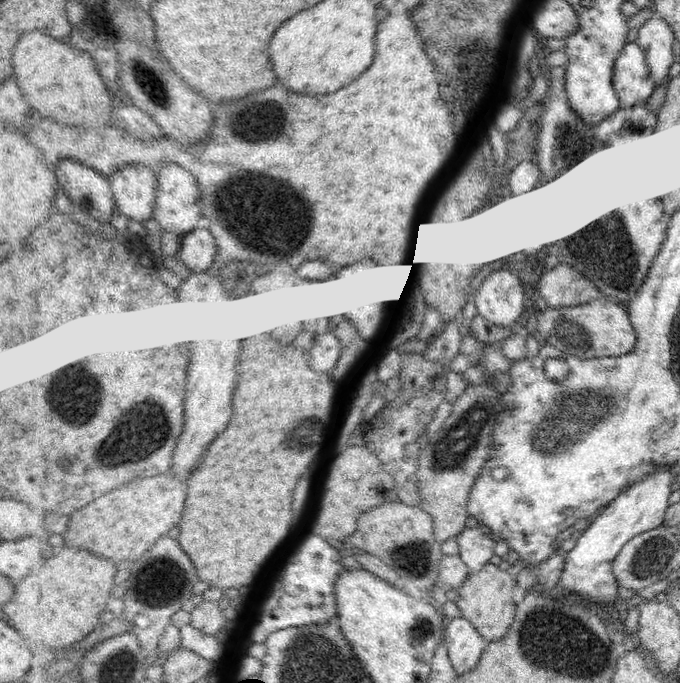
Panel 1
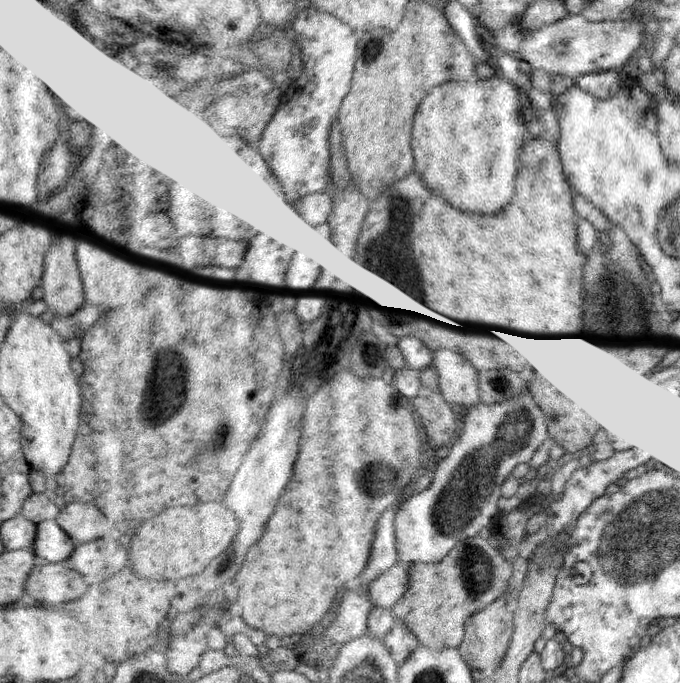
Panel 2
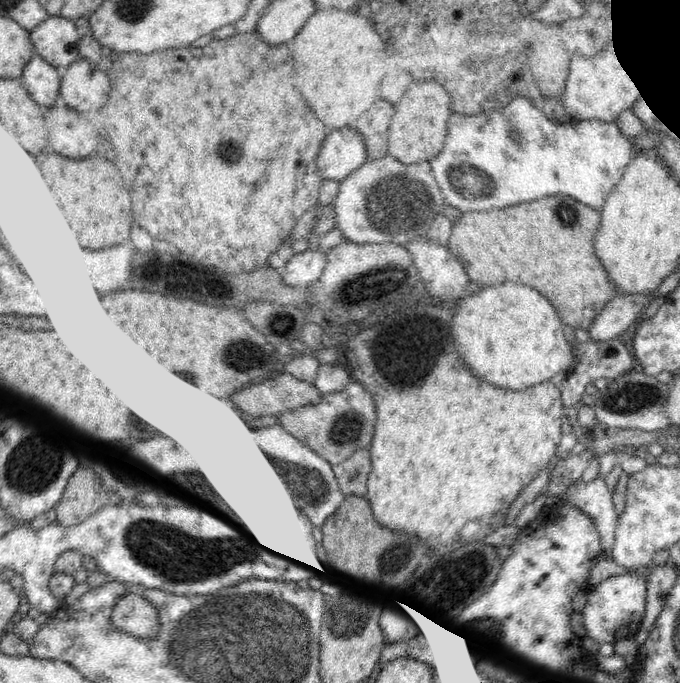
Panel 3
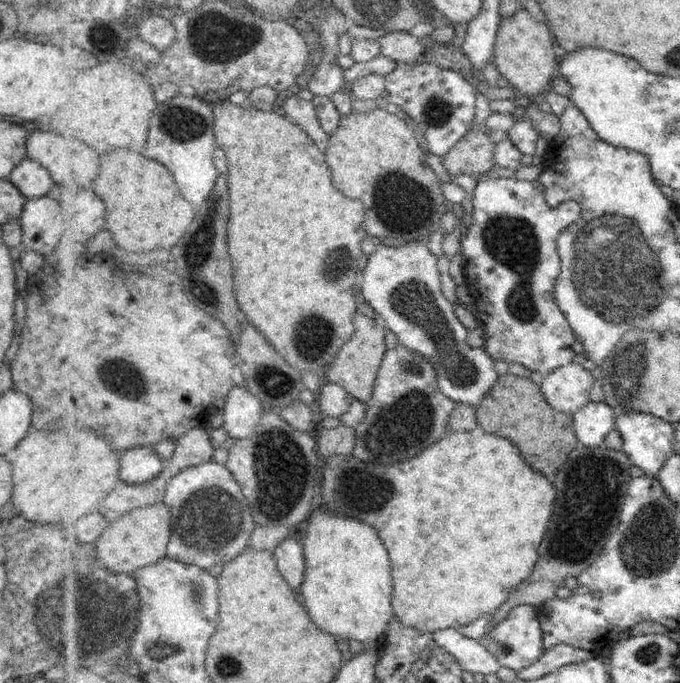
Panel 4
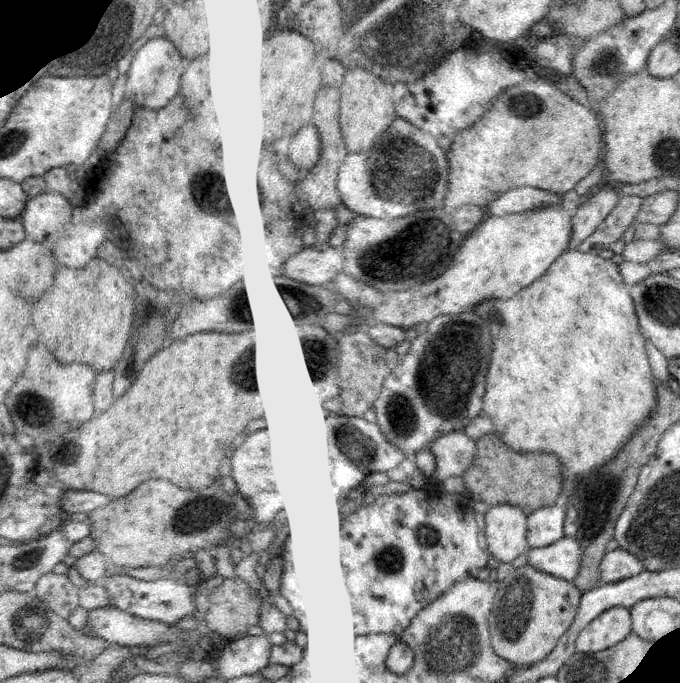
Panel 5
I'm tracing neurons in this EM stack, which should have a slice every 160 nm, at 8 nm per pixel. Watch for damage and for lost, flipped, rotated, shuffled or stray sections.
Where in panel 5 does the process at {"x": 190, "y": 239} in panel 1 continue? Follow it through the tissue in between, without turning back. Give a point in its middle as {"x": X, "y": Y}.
{"x": 314, "y": 266}

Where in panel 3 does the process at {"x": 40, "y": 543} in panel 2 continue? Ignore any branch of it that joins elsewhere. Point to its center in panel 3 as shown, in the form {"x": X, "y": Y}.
{"x": 40, "y": 77}

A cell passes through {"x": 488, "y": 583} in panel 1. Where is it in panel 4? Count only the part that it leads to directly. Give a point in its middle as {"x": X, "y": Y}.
{"x": 523, "y": 54}

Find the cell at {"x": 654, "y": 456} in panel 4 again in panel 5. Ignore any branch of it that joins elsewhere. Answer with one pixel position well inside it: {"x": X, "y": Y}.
{"x": 563, "y": 557}

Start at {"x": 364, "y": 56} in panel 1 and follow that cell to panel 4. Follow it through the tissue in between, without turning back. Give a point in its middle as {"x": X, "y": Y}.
{"x": 346, "y": 585}

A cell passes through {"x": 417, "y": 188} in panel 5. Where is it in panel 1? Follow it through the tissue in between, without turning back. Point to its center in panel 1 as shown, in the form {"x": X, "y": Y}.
{"x": 131, "y": 190}

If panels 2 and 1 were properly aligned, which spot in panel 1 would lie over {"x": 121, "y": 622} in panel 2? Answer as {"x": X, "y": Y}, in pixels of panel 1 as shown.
{"x": 66, "y": 618}

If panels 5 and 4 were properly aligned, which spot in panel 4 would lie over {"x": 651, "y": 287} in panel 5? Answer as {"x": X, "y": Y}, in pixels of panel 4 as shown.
{"x": 473, "y": 642}

